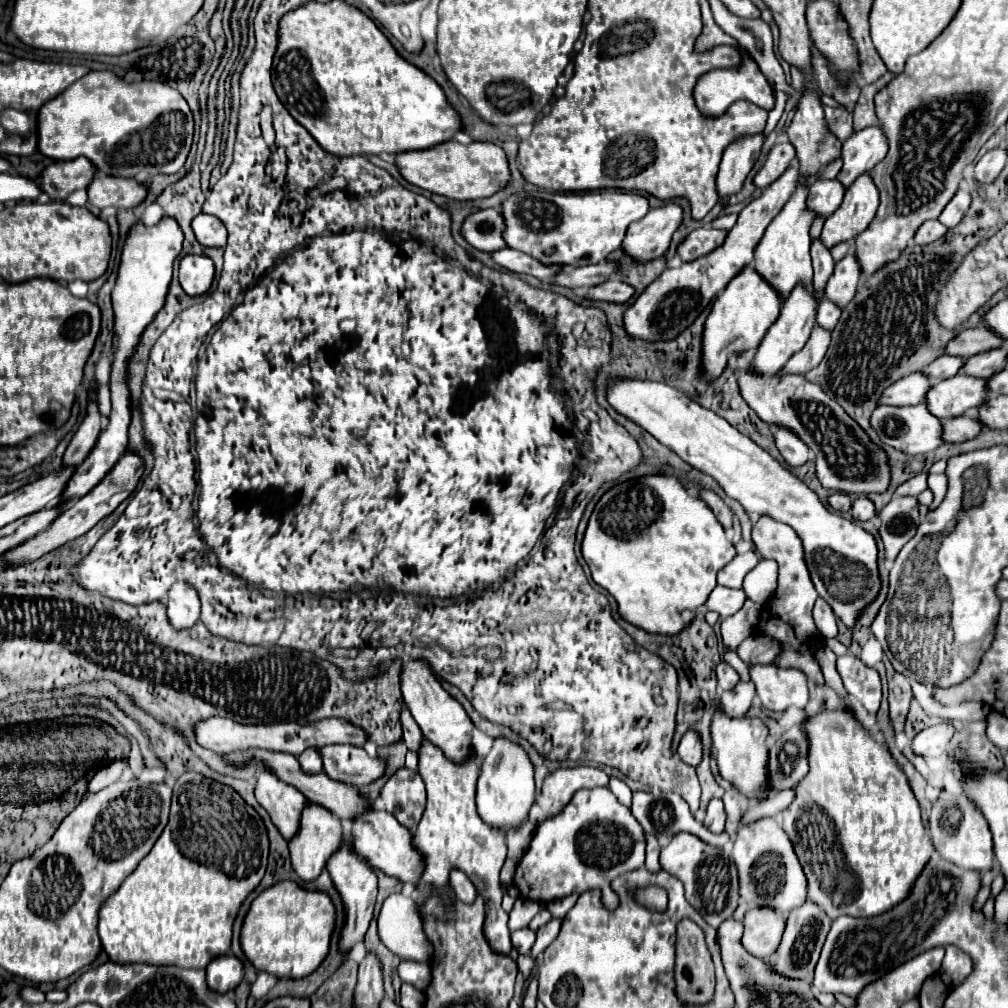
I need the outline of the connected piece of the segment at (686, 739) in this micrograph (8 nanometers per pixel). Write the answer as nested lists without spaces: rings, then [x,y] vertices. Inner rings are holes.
[[[688,730],[682,736],[680,746],[678,746],[678,754],[686,764],[692,764],[692,766],[700,764],[700,760],[702,760],[702,740],[700,740],[700,734],[696,730]]]

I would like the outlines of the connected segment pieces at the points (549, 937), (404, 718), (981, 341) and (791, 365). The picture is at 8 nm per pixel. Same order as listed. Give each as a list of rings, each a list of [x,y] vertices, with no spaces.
[[[552,918],[548,924],[544,924],[544,926],[538,930],[536,944],[532,946],[532,952],[530,952],[532,958],[536,958],[540,952],[544,952],[544,950],[550,946],[550,942],[552,942],[552,940],[558,936],[558,932],[560,932],[560,924],[562,924],[562,920]]]
[[[404,706],[402,712],[400,712],[400,724],[402,724],[402,740],[406,742],[406,746],[410,750],[418,750],[420,748],[420,740],[424,738],[418,724],[414,722],[410,710]]]
[[[978,326],[972,330],[962,330],[956,338],[952,338],[952,344],[948,344],[946,354],[970,358],[980,352],[1000,348],[1002,344],[1004,344],[1004,338],[1000,338],[994,330],[990,330],[988,326]]]
[[[816,326],[812,330],[806,346],[800,352],[796,352],[796,356],[792,356],[792,360],[788,360],[788,364],[778,374],[780,376],[786,376],[786,374],[804,376],[804,374],[808,374],[812,368],[816,368],[822,362],[826,350],[828,350],[828,344],[830,344],[830,332]]]

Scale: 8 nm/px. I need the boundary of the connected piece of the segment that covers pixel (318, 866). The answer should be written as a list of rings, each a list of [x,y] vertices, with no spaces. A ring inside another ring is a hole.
[[[308,802],[302,810],[302,818],[300,818],[300,830],[288,840],[288,848],[290,848],[290,860],[292,860],[292,866],[294,870],[298,872],[298,876],[304,880],[304,882],[310,882],[310,880],[316,880],[322,872],[322,868],[326,866],[328,858],[332,856],[332,852],[336,852],[336,848],[340,848],[344,840],[344,832],[342,832],[342,824],[340,820],[330,812],[326,810],[324,806],[320,804],[314,804],[314,802]]]

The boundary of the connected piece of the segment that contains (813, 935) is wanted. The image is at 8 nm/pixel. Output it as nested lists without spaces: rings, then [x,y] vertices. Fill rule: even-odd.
[[[810,900],[804,902],[800,908],[794,908],[786,920],[786,930],[784,930],[782,942],[780,942],[776,954],[768,960],[768,968],[774,974],[784,976],[784,978],[806,980],[814,972],[814,966],[818,962],[818,954],[822,950],[822,944],[826,940],[830,924],[832,924],[832,920],[824,914],[824,910],[818,908],[816,904],[812,904]]]

